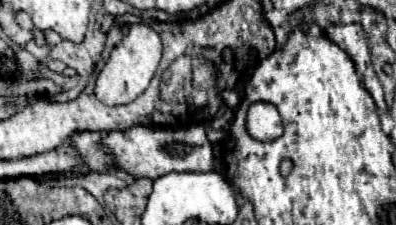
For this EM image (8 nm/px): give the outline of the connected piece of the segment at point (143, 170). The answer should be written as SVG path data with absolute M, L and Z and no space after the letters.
M195 124L179 130L161 130L147 126L133 126L125 132L109 132L105 138L105 146L113 152L115 164L137 176L157 180L169 172L217 172L219 160L213 154L213 146L207 140L207 126Z

